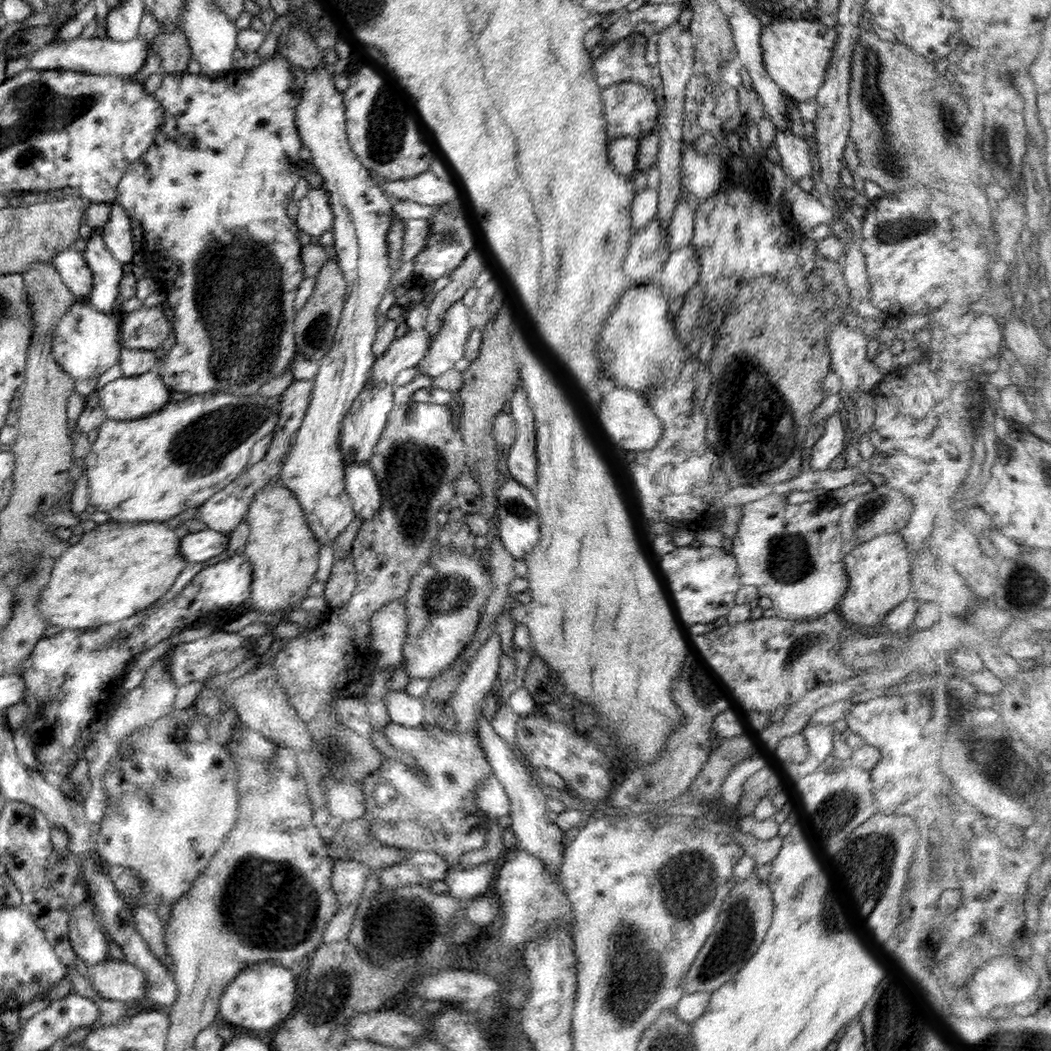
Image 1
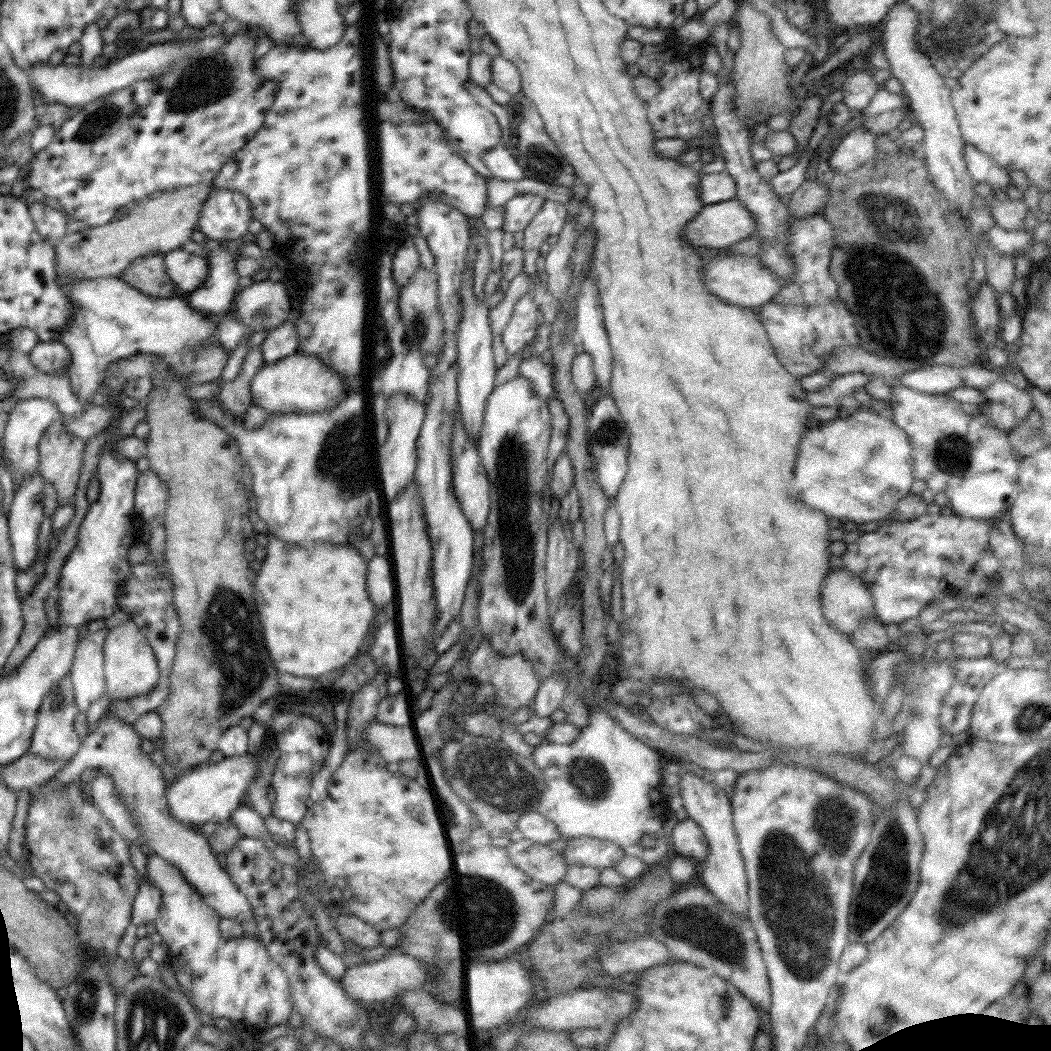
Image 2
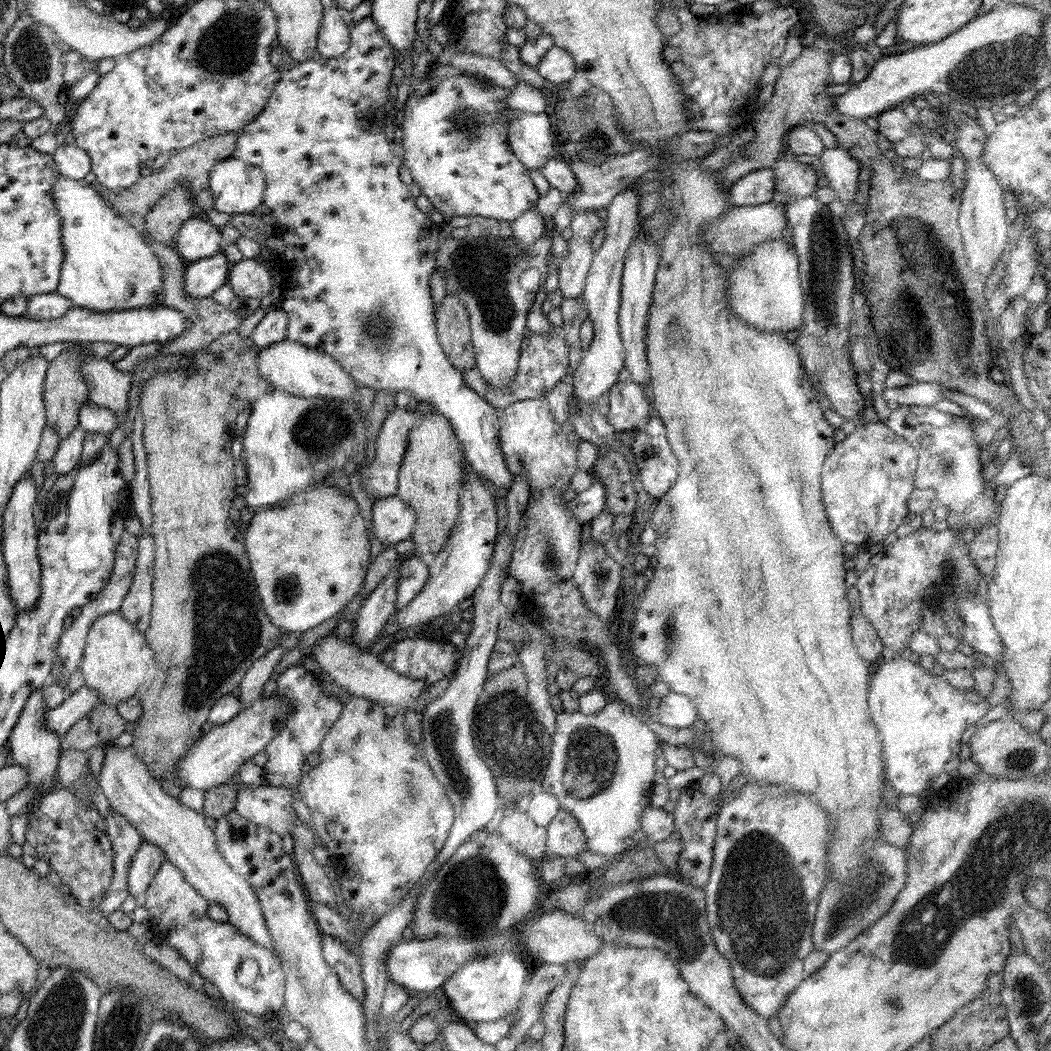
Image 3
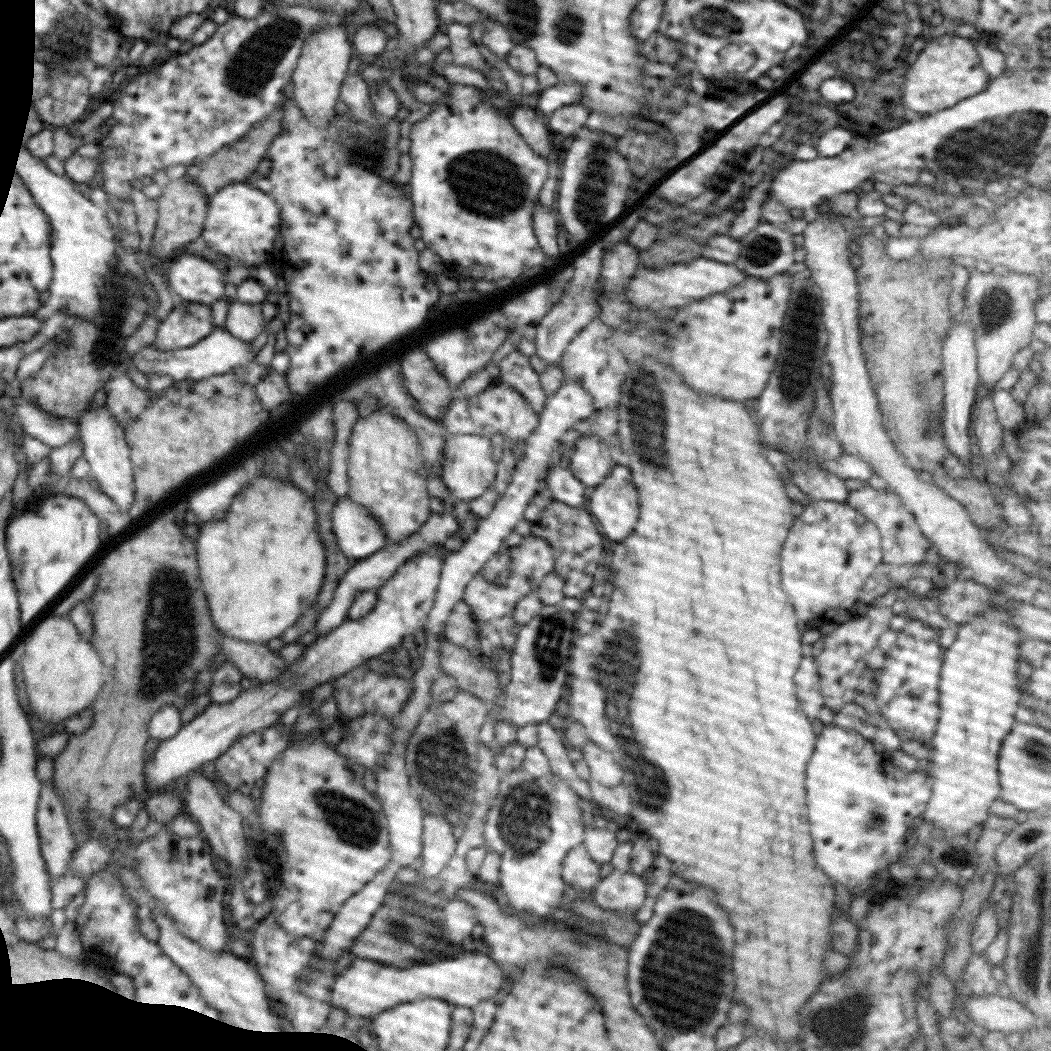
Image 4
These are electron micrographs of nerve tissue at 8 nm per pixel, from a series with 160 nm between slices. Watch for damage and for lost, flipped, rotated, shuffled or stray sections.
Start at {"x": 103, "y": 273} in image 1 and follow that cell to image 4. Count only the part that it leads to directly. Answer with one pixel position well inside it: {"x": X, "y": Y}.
{"x": 191, "y": 322}

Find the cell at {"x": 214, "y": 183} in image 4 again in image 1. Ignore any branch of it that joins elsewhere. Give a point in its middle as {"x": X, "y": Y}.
{"x": 0, "y": 242}

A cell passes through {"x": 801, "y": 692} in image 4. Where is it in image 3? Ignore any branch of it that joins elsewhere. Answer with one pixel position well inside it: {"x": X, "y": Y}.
{"x": 869, "y": 645}

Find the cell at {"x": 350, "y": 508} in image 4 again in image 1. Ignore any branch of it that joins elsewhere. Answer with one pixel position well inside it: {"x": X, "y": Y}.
{"x": 201, "y": 547}

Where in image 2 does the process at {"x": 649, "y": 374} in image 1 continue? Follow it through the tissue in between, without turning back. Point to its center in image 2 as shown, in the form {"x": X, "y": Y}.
{"x": 722, "y": 224}

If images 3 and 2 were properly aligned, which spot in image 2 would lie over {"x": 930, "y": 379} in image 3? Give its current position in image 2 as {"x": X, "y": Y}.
{"x": 926, "y": 369}

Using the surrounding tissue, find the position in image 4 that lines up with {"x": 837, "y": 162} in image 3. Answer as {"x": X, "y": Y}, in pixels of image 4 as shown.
{"x": 823, "y": 227}

